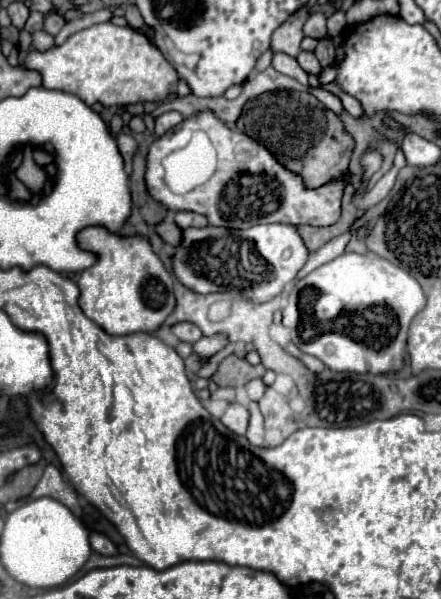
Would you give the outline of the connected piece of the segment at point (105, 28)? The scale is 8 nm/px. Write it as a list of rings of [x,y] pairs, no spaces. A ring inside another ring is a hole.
[[[112,22],[106,24],[94,24],[86,30],[80,30],[72,34],[62,46],[54,46],[50,50],[42,52],[28,52],[26,56],[26,68],[38,70],[42,74],[42,86],[48,90],[60,90],[78,96],[84,104],[92,106],[100,102],[102,106],[130,106],[138,102],[160,102],[170,96],[172,86],[180,80],[178,72],[168,64],[168,60],[162,56],[158,46],[150,42],[142,32],[130,28],[130,26],[116,26]]]

